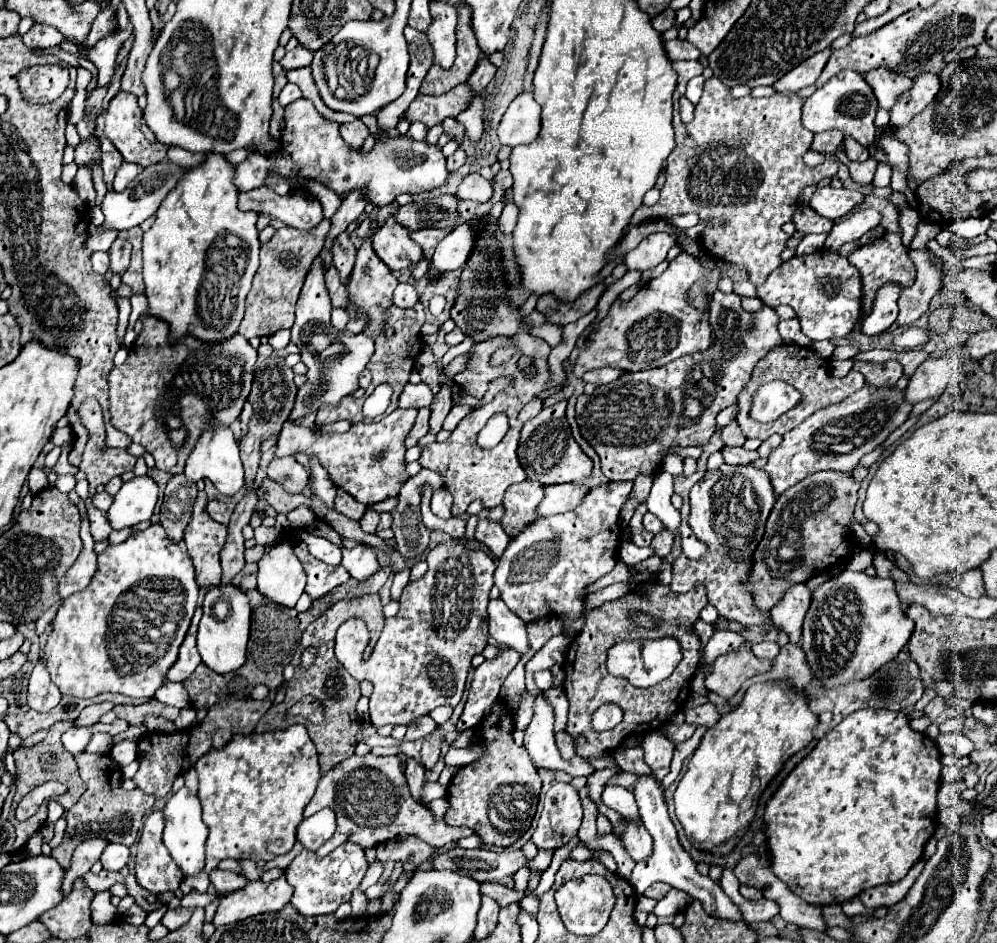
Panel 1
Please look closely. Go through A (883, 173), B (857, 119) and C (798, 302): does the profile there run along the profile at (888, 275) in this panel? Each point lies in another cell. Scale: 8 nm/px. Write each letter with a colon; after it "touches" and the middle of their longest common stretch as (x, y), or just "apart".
A: apart
B: apart
C: touches (861, 285)

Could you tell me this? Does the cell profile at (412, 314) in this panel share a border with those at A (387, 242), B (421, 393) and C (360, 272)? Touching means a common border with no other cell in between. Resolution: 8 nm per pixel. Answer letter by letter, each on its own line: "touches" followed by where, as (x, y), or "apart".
A: apart
B: touches (400, 393)
C: touches (386, 325)

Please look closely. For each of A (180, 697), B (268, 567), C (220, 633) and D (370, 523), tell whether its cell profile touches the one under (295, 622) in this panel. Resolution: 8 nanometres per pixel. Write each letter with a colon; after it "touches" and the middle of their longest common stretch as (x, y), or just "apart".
A: touches (187, 693)
B: touches (271, 599)
C: touches (247, 642)
D: apart

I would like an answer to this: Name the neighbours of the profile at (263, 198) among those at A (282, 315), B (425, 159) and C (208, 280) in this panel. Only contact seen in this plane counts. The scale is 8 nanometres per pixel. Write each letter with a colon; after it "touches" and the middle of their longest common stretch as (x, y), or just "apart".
A: touches (302, 229)
B: touches (252, 189)
C: touches (242, 209)

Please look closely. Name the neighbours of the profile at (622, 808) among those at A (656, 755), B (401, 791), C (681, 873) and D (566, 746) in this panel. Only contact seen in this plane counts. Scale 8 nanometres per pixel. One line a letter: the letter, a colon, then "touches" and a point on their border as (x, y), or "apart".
A: apart
B: apart
C: touches (637, 808)
D: apart

